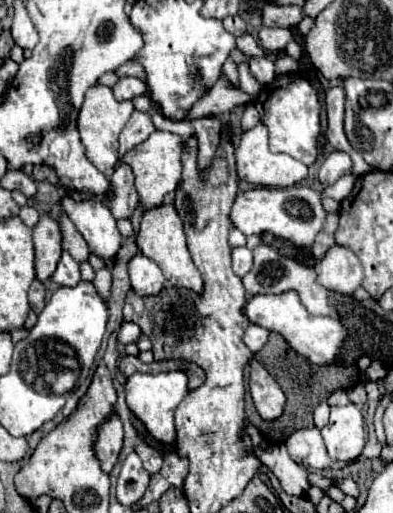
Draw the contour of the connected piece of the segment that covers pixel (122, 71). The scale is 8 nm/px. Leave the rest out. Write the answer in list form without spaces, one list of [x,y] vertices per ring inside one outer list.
[[[126,61],[124,65],[120,65],[120,69],[116,69],[116,75],[118,77],[138,77],[146,83],[146,77],[144,77],[144,67],[136,61]]]

